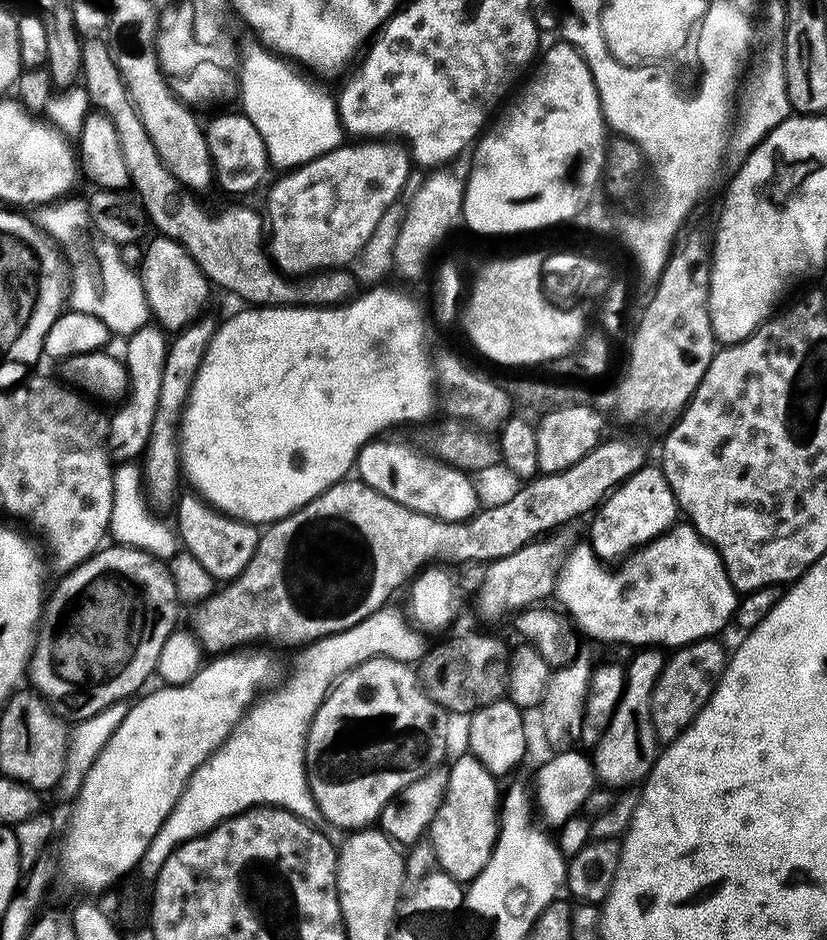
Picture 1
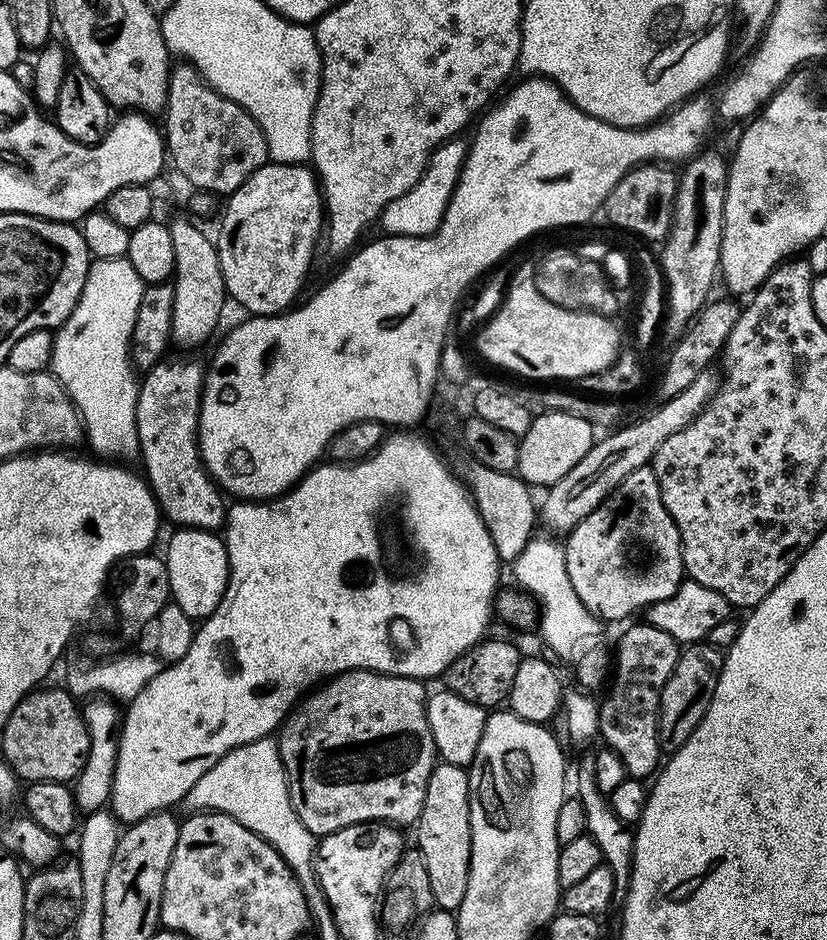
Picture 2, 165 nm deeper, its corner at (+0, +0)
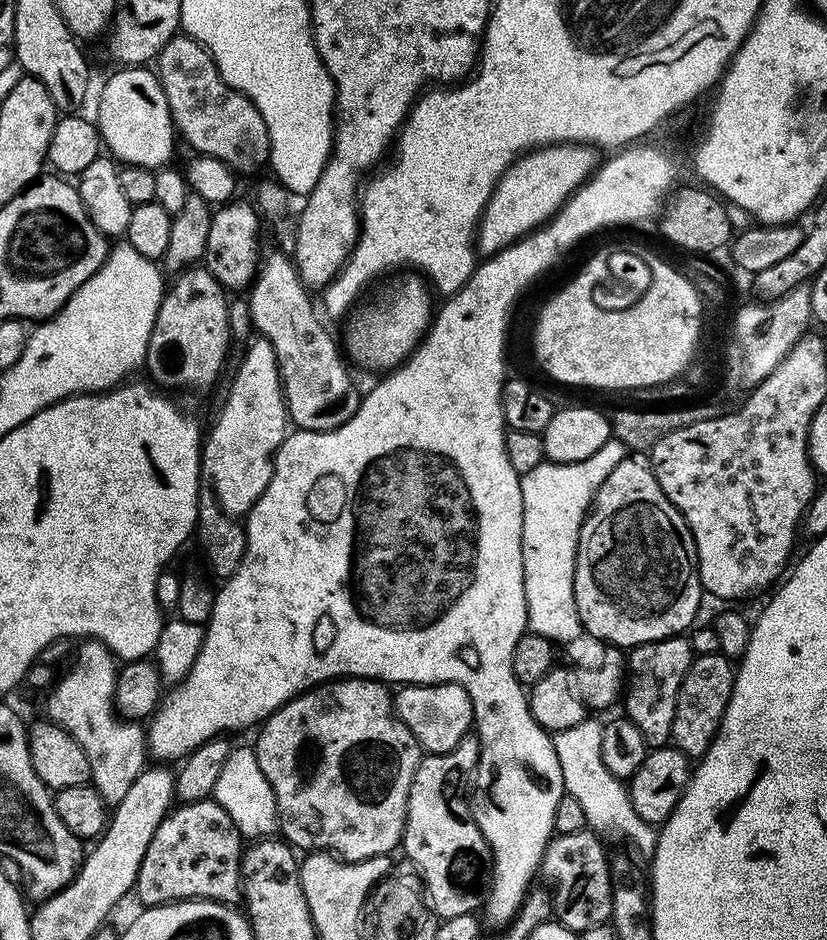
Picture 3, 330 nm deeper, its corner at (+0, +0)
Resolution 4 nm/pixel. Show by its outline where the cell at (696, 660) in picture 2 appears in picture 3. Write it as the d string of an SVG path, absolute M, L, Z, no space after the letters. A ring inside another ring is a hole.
M704 650L693 659L682 686L678 686L678 702L674 706L674 726L671 743L683 756L699 758L716 739L716 732L724 717L730 694L734 690L736 668L733 661L719 650Z

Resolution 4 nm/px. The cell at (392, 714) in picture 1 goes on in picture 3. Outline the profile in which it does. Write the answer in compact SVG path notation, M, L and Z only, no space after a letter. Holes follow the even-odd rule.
M341 678L287 700L259 725L254 751L274 790L278 828L293 849L323 850L341 860L386 856L401 847L410 786L422 759L419 742L396 715L394 696L381 681Z

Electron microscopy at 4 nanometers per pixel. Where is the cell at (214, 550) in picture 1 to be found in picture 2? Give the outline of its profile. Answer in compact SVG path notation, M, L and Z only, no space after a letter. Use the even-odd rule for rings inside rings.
M184 356L162 358L147 369L139 381L140 393L136 403L136 429L140 443L139 459L144 459L143 475L156 496L156 503L165 517L181 528L223 529L226 523L226 503L221 489L208 475L200 458L200 395L204 392L205 365Z

